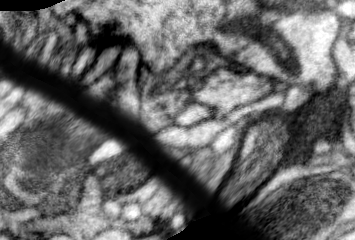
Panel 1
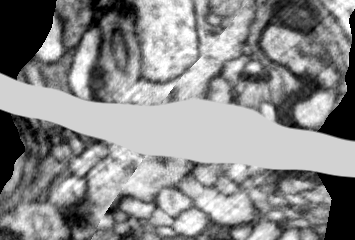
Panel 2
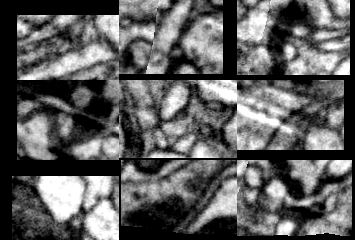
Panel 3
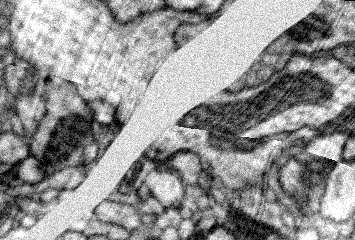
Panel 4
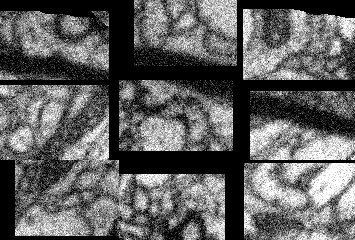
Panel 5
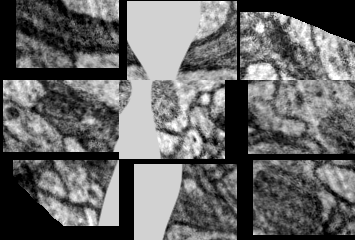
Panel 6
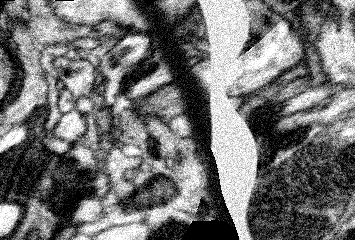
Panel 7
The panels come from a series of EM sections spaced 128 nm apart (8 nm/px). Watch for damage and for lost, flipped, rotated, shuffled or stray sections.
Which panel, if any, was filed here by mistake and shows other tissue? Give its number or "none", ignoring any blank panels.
6

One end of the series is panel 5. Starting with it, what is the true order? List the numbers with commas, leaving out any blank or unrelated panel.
5, 4, 2, 3, 7, 1

